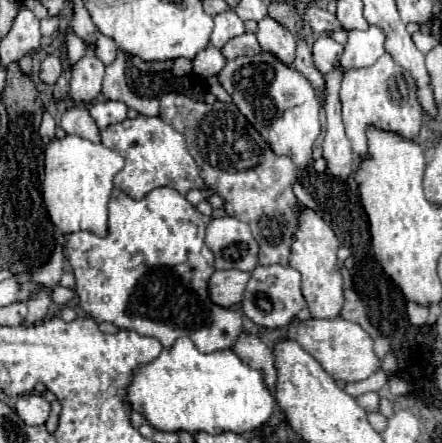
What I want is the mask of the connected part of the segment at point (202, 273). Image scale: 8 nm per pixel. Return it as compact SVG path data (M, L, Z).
M158 187L142 199L128 197L122 189L112 189L108 203L108 235L100 237L90 231L70 233L66 255L76 277L76 295L80 307L96 323L108 321L120 329L158 339L166 349L178 337L190 337L202 353L230 349L242 333L242 315L234 309L220 307L210 301L208 281L214 269L214 255L204 245L204 231L212 217L202 215L176 189Z

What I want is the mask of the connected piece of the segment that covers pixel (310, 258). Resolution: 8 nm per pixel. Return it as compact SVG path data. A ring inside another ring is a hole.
M302 209L300 227L296 231L296 239L292 243L290 267L300 271L302 275L302 295L308 303L310 315L314 319L336 319L340 317L344 305L344 291L342 291L342 275L338 269L338 251L340 243L328 223L310 209Z

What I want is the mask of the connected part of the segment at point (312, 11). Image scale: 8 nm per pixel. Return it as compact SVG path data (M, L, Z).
M308 7L306 13L304 13L304 21L308 23L310 29L318 31L318 33L324 33L324 31L342 31L342 25L340 21L336 19L336 15L320 9L320 7Z

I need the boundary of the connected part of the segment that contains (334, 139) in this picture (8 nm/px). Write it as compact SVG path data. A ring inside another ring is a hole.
M336 65L330 73L324 75L326 79L326 97L324 97L324 111L326 111L326 135L324 135L324 157L328 161L328 173L340 179L348 179L356 165L356 155L352 145L344 133L342 117L340 117L340 81L342 69Z

